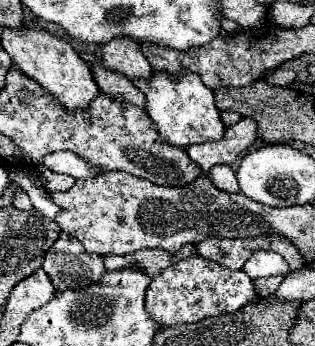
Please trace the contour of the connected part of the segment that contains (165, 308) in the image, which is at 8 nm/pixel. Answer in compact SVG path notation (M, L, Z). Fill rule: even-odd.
M190 256L180 260L160 274L156 274L146 290L146 312L160 326L176 326L176 324L192 324L210 316L222 316L244 308L244 304L260 300L252 280L242 270L230 270L222 264L202 258Z

